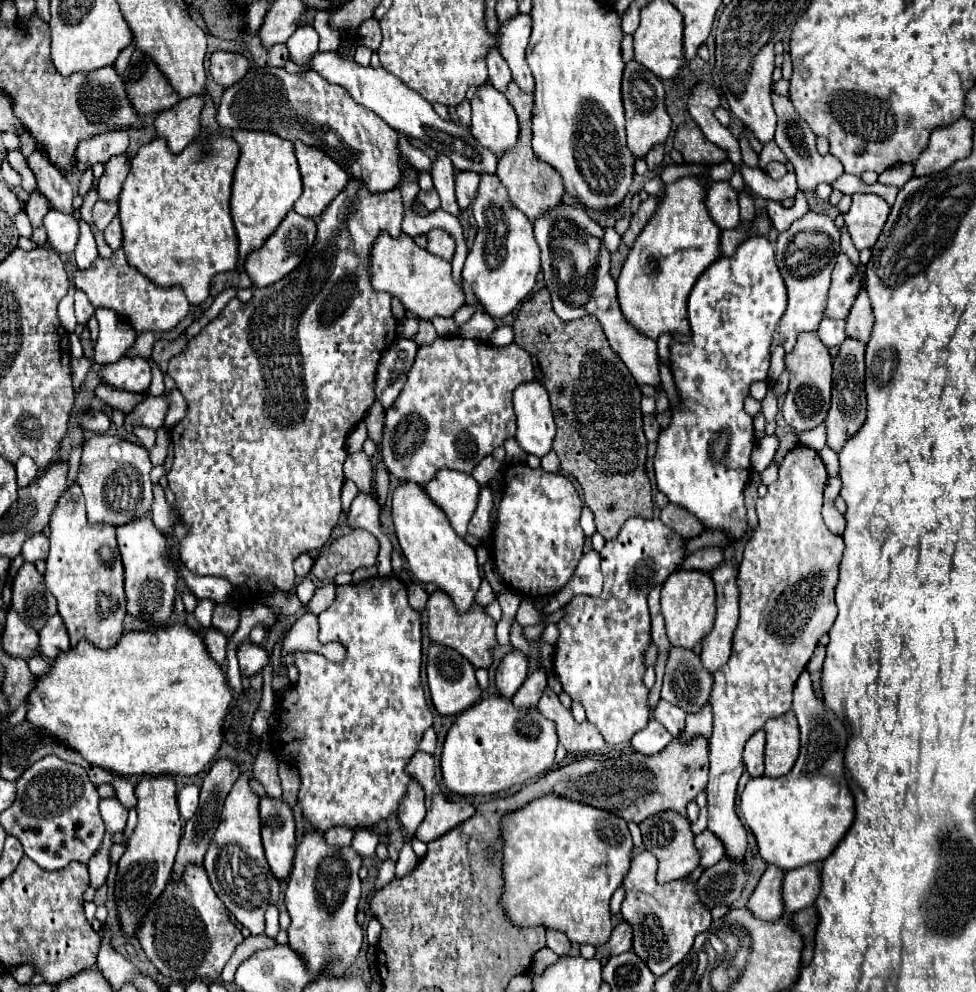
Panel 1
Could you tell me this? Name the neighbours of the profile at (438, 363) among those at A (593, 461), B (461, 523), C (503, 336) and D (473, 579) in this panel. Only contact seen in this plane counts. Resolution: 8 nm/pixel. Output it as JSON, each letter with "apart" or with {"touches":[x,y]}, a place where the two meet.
{"A":{"touches":[530,356]},"B":{"touches":[448,469]},"C":{"touches":[497,345]},"D":{"touches":[413,482]}}

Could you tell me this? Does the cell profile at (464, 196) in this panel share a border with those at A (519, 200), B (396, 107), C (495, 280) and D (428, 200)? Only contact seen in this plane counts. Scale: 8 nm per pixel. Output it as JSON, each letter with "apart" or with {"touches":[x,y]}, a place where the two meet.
{"A":"apart","B":{"touches":[469,170]},"C":{"touches":[476,192]},"D":"apart"}

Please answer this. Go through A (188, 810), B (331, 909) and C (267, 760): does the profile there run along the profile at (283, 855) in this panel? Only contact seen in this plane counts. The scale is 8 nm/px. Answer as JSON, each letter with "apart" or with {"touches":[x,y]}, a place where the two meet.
{"A":"apart","B":{"touches":[293,862]},"C":{"touches":[270,796]}}

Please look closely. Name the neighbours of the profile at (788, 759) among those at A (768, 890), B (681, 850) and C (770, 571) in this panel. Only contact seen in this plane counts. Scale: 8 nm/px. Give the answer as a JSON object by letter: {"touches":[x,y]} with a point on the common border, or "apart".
{"A":"apart","B":"apart","C":{"touches":[776,717]}}

